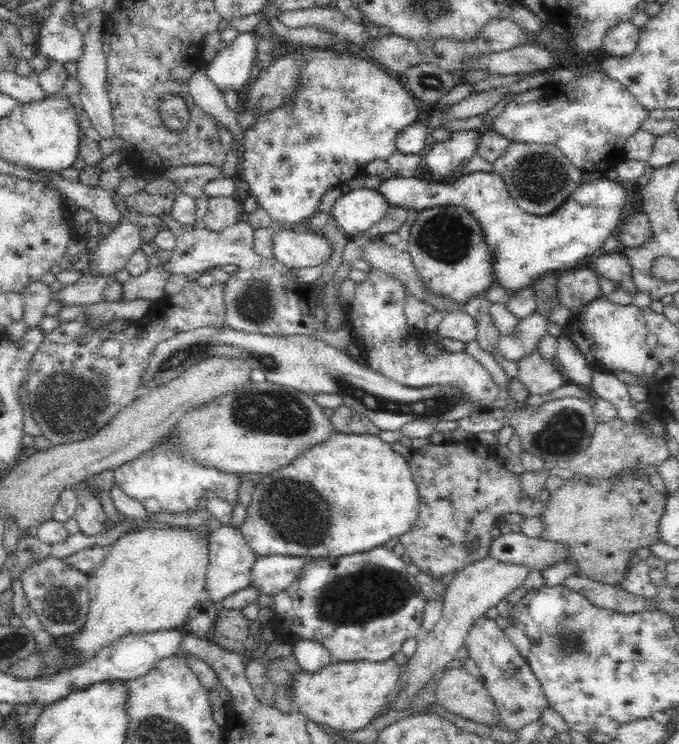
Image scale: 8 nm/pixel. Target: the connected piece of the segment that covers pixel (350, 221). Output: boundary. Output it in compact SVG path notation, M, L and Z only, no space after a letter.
M365 187L343 192L333 206L331 215L347 237L370 230L390 208L377 190Z

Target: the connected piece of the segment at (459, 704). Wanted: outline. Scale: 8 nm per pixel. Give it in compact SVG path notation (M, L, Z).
M452 668L441 676L436 686L436 703L464 719L499 726L496 705L483 682L462 668Z

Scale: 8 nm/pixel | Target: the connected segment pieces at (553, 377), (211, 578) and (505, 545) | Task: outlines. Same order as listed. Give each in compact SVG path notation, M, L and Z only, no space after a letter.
M532 352L516 361L517 378L528 389L529 394L548 394L568 383L560 364L555 360L546 360L541 354Z
M222 525L213 530L209 536L209 556L203 597L217 604L223 598L250 585L252 566L257 557L238 527Z
M521 532L501 534L489 543L489 556L494 560L524 564L531 570L543 571L556 562L564 562L569 555L565 544L540 537L528 538Z

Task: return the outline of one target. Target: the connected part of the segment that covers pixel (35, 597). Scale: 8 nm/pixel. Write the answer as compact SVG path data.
M48 557L24 567L19 580L29 608L37 614L40 623L53 638L84 630L89 613L89 574L70 567L61 558Z

